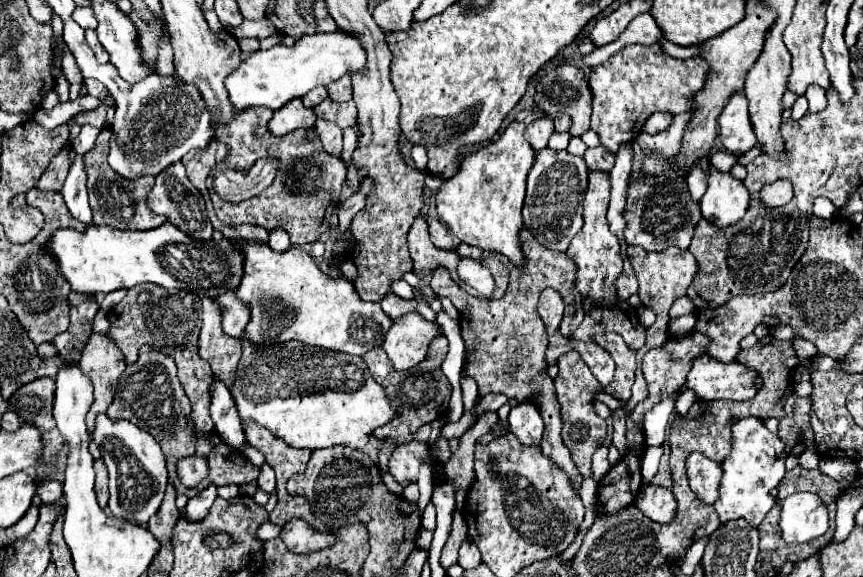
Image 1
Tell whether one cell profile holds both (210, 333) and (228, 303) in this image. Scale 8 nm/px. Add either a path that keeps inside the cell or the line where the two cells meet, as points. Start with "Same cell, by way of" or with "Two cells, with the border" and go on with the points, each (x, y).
Two cells, with the border (214, 298), (221, 310), (223, 331), (232, 338), (242, 340)

